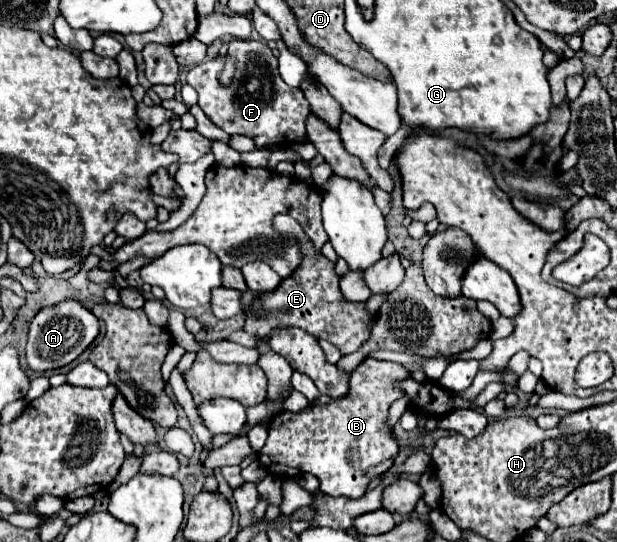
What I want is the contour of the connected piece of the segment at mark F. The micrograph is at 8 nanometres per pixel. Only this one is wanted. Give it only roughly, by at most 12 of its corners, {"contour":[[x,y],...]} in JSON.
{"contour":[[230,39],[224,59],[192,67],[186,83],[206,117],[256,149],[306,137],[310,105],[278,73],[270,47]]}

